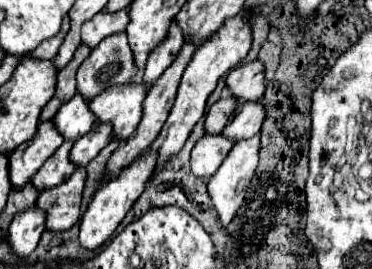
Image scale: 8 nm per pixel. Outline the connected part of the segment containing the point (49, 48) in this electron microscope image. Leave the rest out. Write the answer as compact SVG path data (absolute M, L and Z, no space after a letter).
M69 16L63 18L63 24L61 24L59 34L55 34L53 38L49 38L47 42L41 42L41 44L35 48L35 52L31 52L31 56L43 58L43 60L51 60L51 58L55 58L59 46L63 44L63 40L65 40L65 36L67 36L67 32L69 32Z

